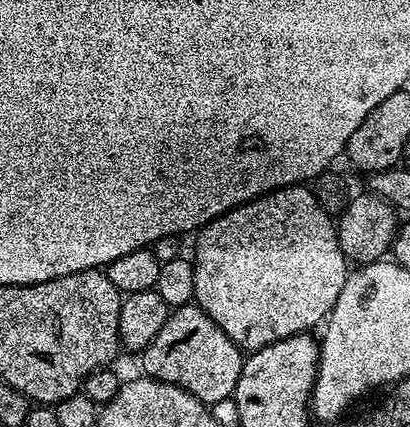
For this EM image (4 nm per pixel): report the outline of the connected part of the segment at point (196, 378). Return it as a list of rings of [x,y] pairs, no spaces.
[[[190,303],[182,304],[168,315],[165,326],[157,330],[157,338],[153,338],[153,342],[143,349],[141,359],[142,375],[177,386],[210,406],[234,397],[245,356],[231,341],[229,334],[225,334],[225,330],[221,330],[221,326],[209,318],[209,314]]]

